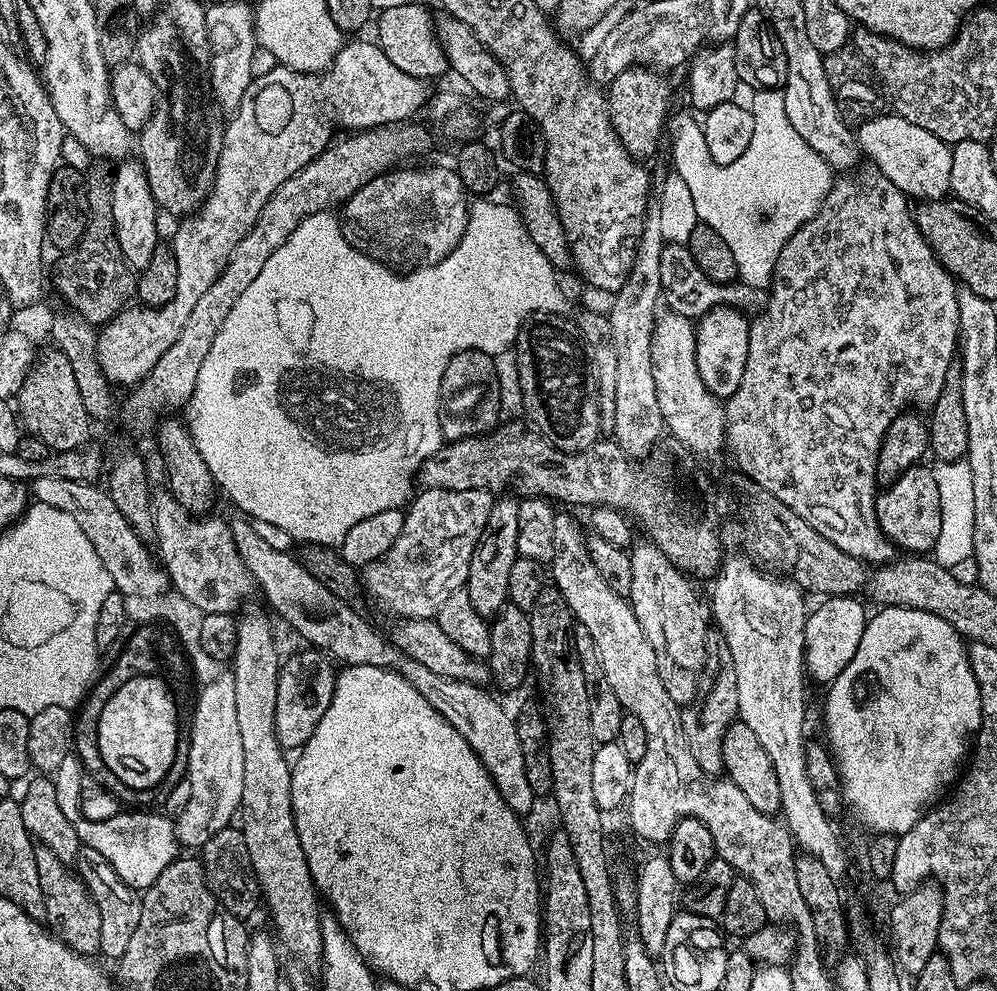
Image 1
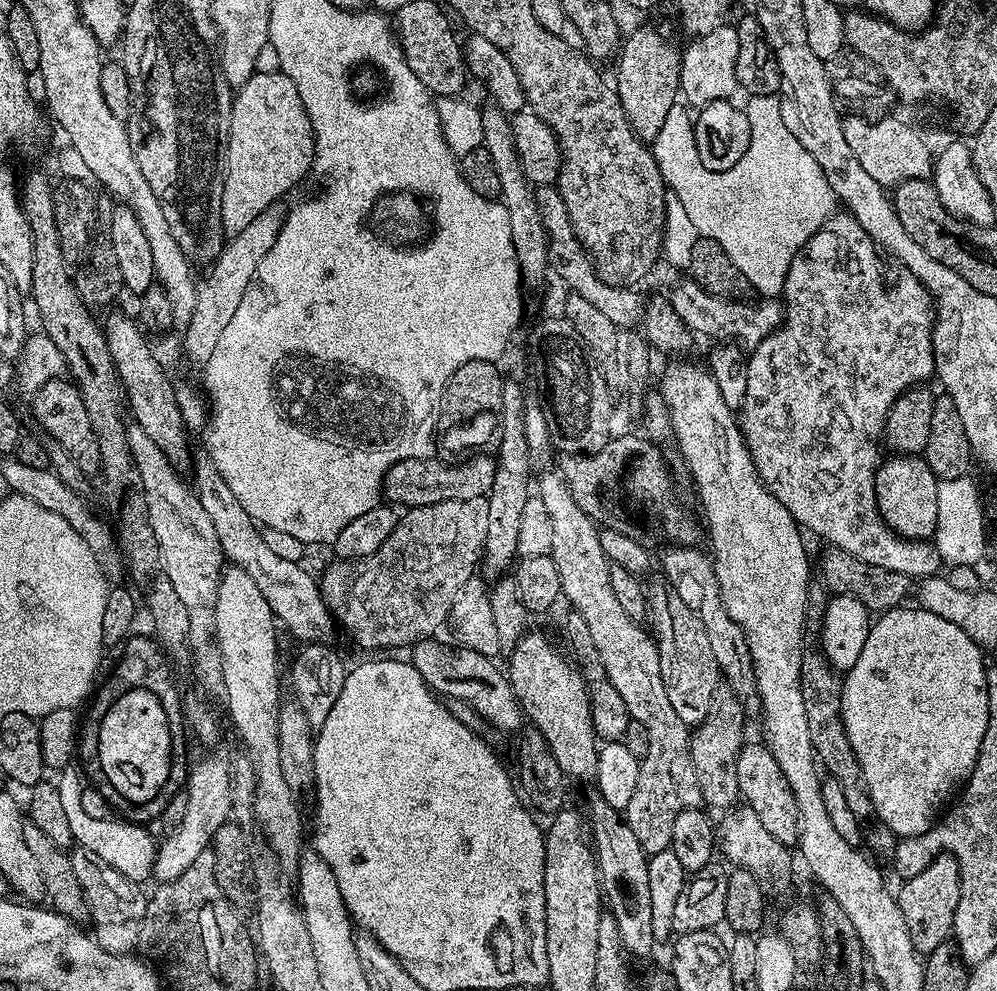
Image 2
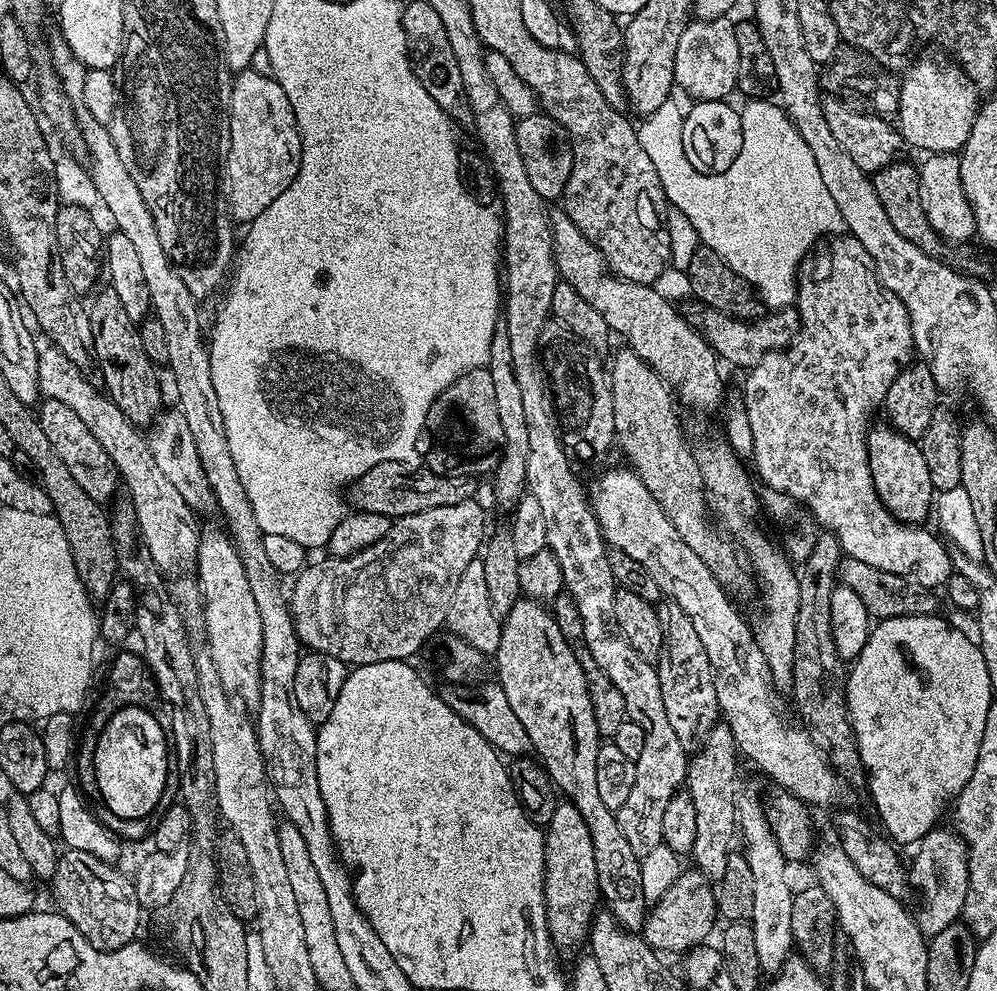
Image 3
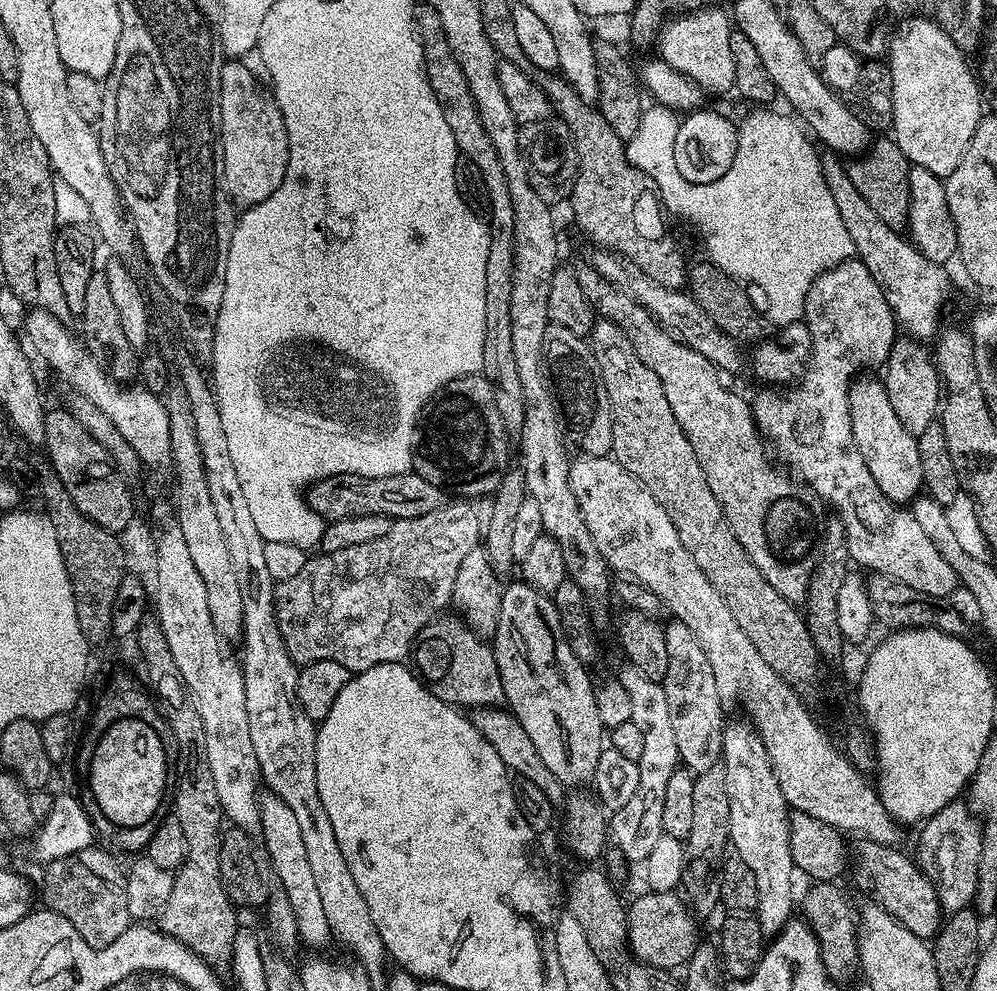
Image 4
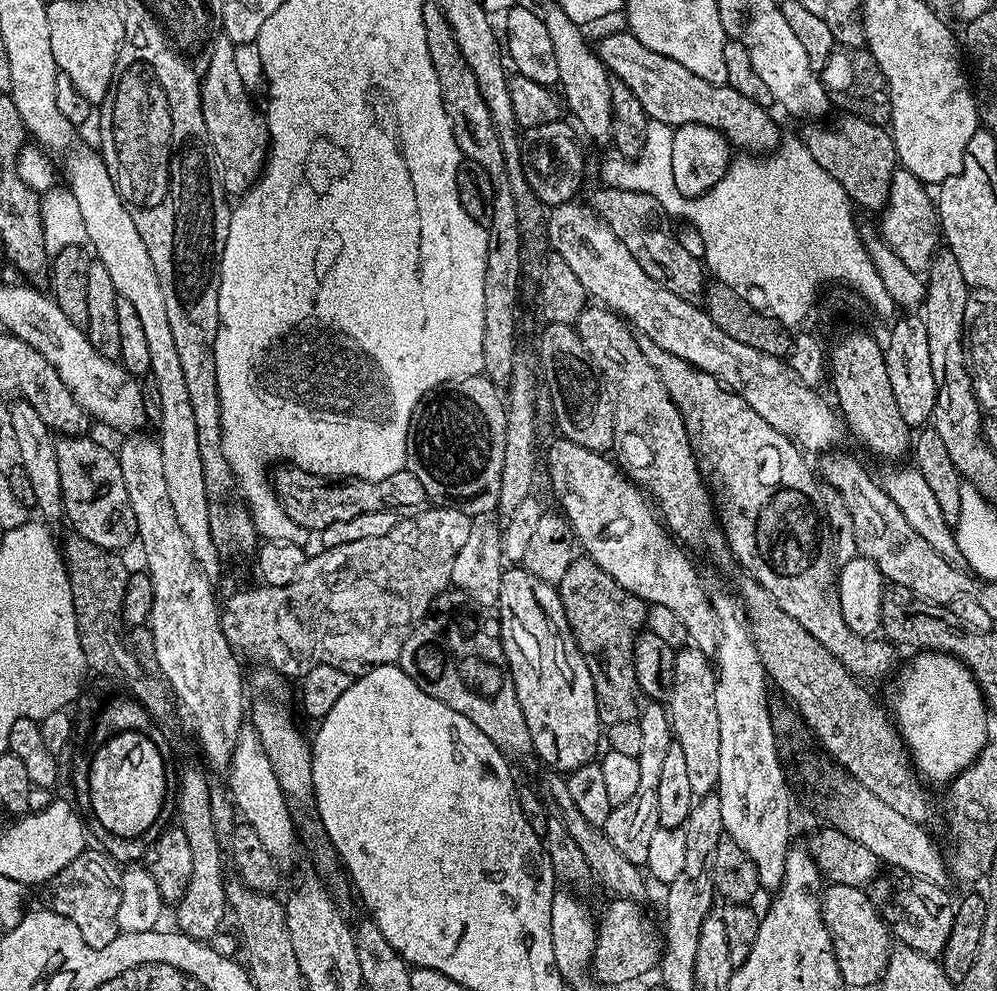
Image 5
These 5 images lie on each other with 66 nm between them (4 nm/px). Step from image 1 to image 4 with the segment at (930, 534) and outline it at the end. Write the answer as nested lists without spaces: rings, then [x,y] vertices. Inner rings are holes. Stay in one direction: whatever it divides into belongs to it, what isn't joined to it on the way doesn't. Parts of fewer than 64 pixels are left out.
[[[860,374],[853,379],[852,388],[848,391],[850,402],[850,422],[854,430],[854,442],[866,470],[878,482],[878,490],[886,494],[892,503],[901,506],[911,505],[924,488],[922,474],[922,454],[918,454],[918,438],[902,426],[898,414],[894,414],[890,394],[886,394],[883,379],[876,380],[872,374]]]

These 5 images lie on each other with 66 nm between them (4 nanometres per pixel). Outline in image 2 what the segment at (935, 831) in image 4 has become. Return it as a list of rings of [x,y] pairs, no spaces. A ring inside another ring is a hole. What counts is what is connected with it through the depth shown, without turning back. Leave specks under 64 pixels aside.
[[[941,854],[935,856],[920,873],[907,877],[901,884],[904,885],[900,892],[895,893],[896,905],[898,910],[902,910],[914,950],[927,958],[952,936],[954,910],[958,910],[960,897],[960,867],[953,856]]]

